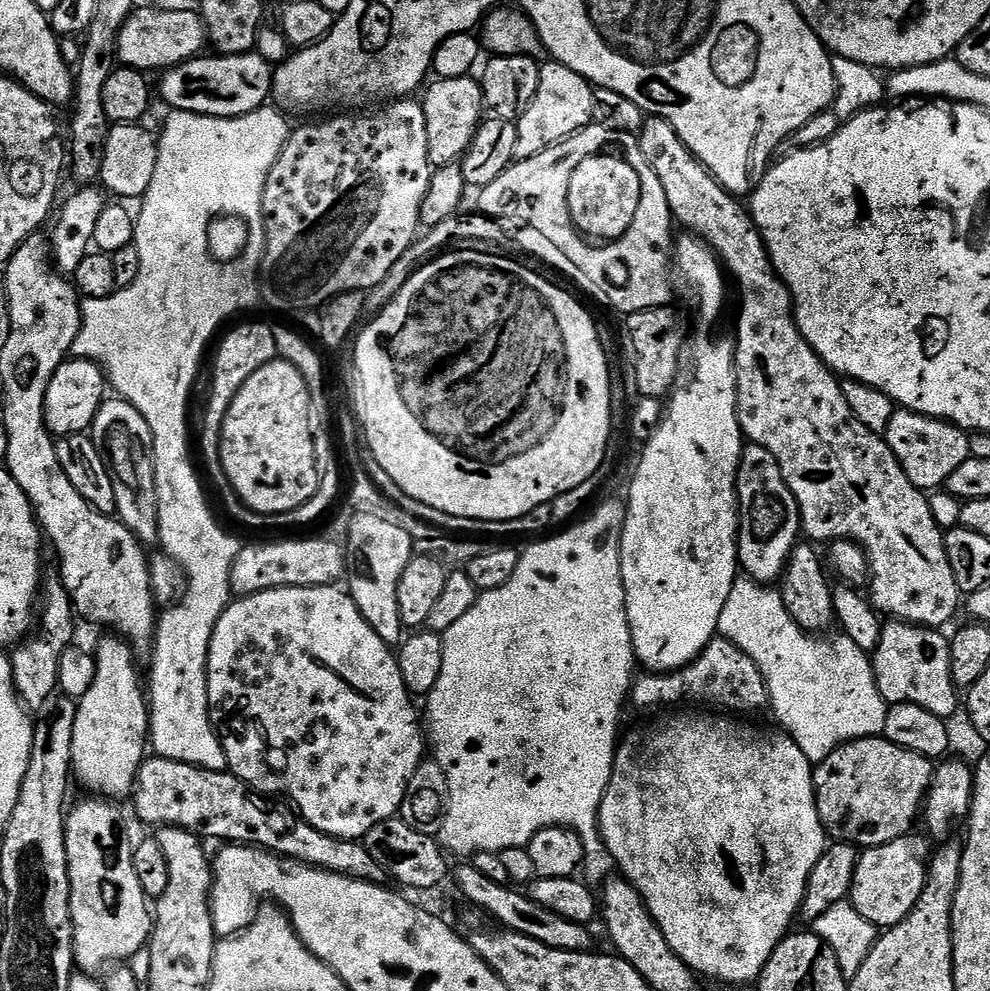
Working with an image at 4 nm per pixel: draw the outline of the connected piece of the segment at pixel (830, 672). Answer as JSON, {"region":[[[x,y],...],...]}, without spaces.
{"region":[[[747,574],[737,575],[734,586],[730,586],[730,598],[726,598],[726,606],[722,606],[722,618],[718,618],[716,631],[723,639],[738,646],[738,650],[742,650],[742,654],[746,654],[750,662],[758,666],[766,682],[770,712],[776,715],[776,720],[780,723],[777,725],[788,733],[798,750],[806,754],[813,766],[823,762],[843,744],[883,733],[890,705],[878,690],[869,653],[854,646],[851,638],[843,634],[837,635],[836,644],[831,644],[830,641],[824,640],[828,638],[803,632],[798,622],[790,618],[775,587],[762,584]]]}

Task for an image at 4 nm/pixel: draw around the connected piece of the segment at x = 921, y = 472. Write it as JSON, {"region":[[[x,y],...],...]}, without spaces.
{"region":[[[898,410],[894,418],[890,418],[886,439],[906,478],[910,478],[913,486],[921,490],[943,489],[950,474],[954,474],[954,470],[958,470],[958,466],[962,466],[962,462],[966,462],[972,454],[969,433],[963,428],[907,410]]]}

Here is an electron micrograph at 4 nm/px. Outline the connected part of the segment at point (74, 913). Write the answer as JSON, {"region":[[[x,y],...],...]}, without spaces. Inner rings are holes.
{"region":[[[88,798],[81,804],[73,803],[67,809],[64,821],[64,841],[68,855],[70,878],[70,918],[72,919],[72,954],[74,964],[81,973],[96,974],[109,962],[131,961],[134,953],[147,945],[152,935],[153,913],[150,901],[134,874],[133,845],[128,844],[120,829],[120,812],[115,803],[104,798]]]}

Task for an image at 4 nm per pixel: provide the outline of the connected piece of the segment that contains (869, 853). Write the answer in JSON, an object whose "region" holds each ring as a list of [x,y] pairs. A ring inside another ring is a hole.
{"region":[[[912,838],[886,842],[882,846],[865,848],[859,853],[850,902],[877,930],[887,930],[902,922],[914,910],[922,894],[926,875],[926,856],[920,853]]]}

